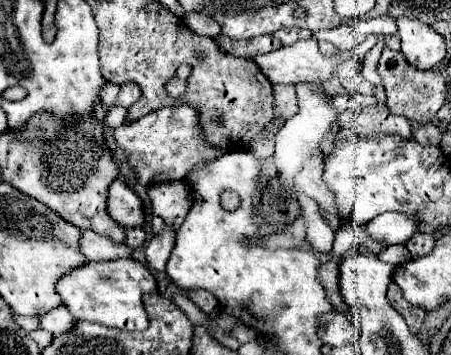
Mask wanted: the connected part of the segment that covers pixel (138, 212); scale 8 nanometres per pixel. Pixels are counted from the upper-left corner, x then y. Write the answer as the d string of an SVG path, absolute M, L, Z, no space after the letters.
M117 177L109 187L109 215L121 227L139 227L145 223L143 201L139 195L127 185L123 177Z

